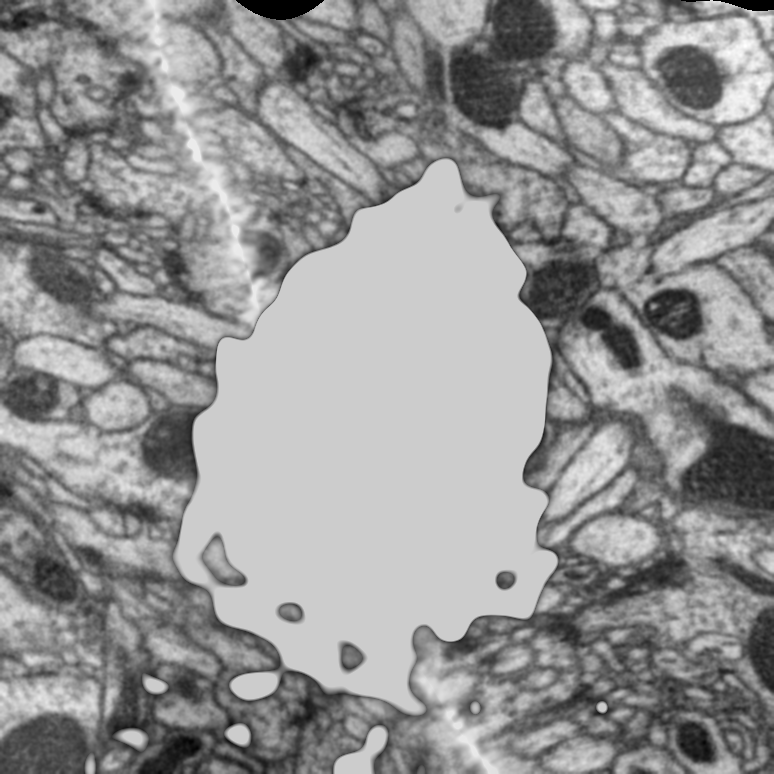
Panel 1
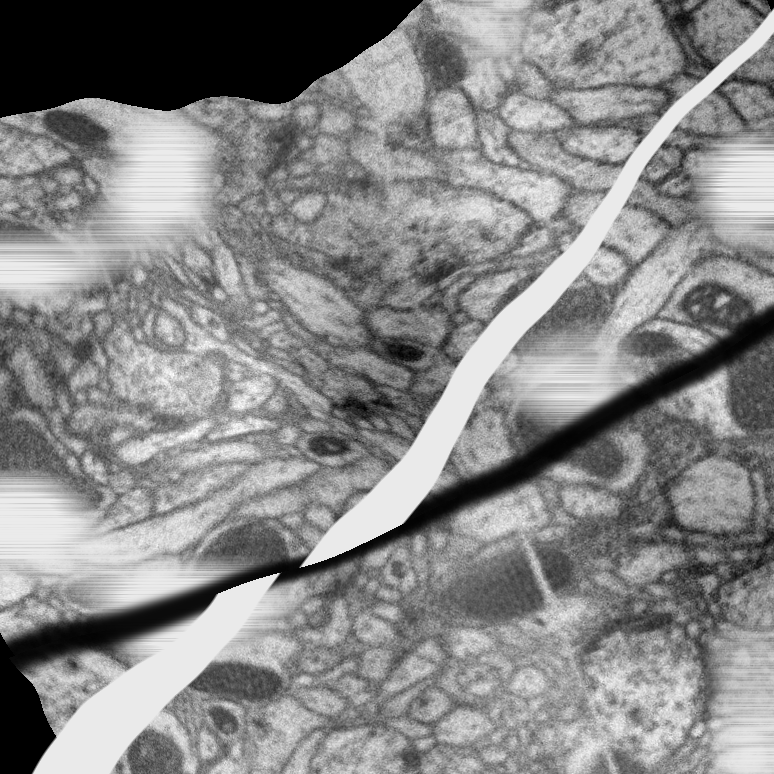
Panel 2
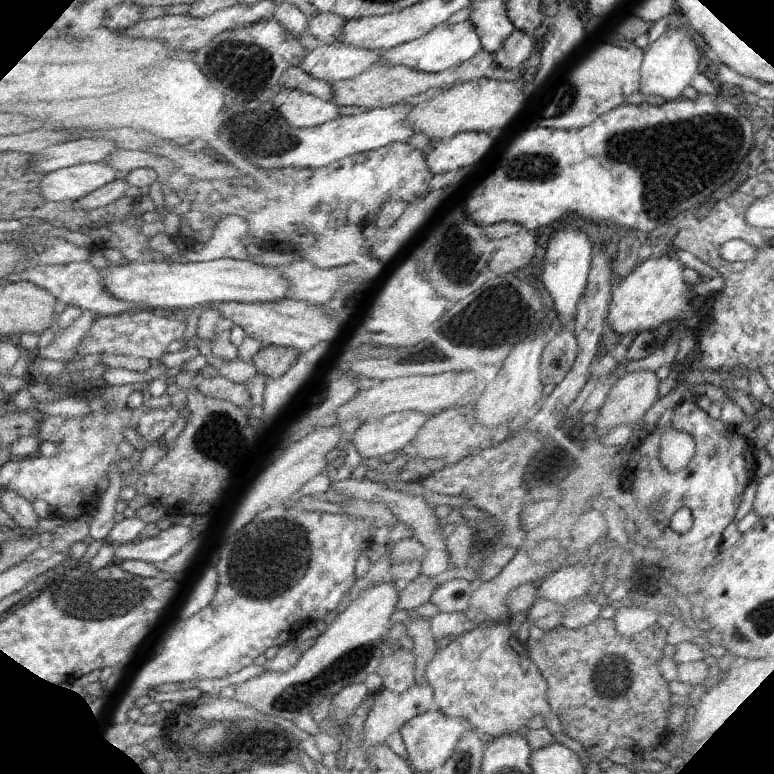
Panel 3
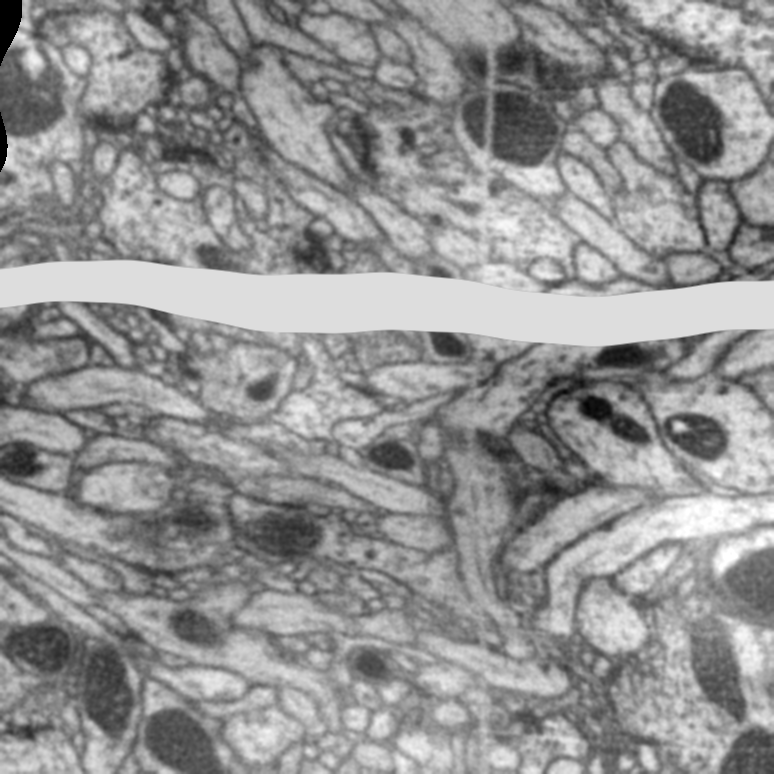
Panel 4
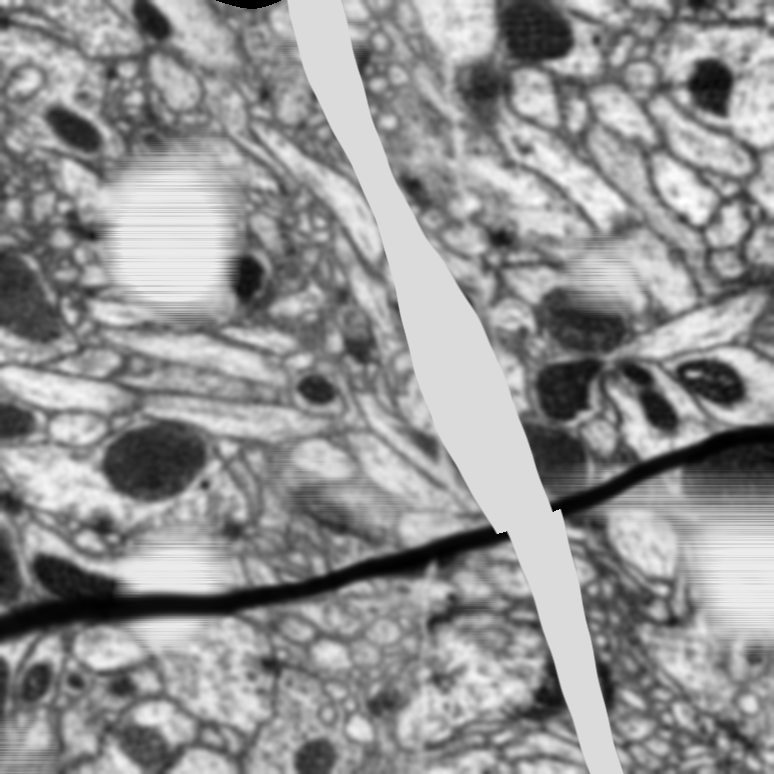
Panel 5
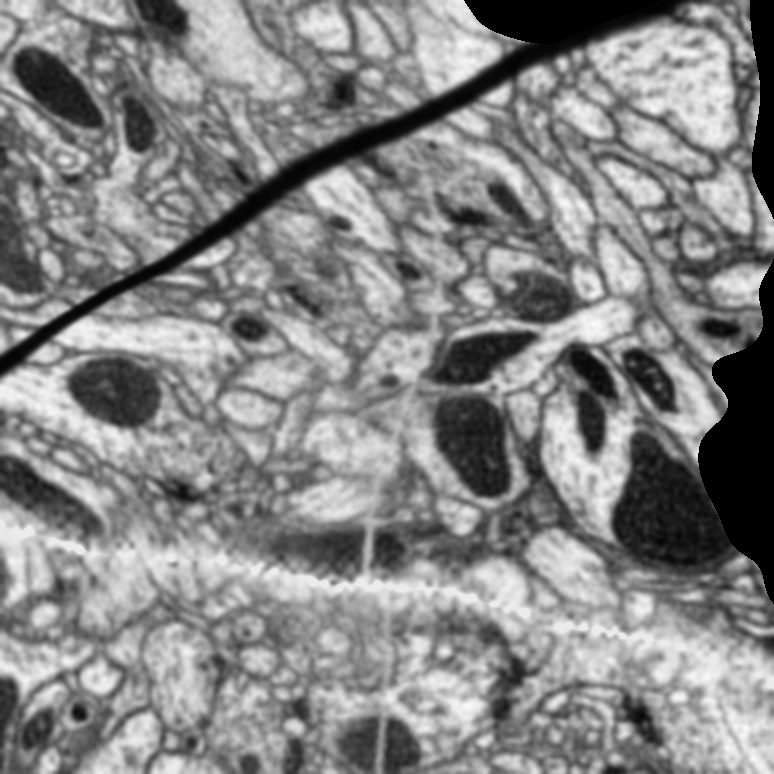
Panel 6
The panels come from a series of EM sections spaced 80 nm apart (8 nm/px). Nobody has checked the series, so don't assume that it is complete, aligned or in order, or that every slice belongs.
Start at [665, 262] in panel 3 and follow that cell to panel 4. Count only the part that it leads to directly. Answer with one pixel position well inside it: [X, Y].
[610, 622]

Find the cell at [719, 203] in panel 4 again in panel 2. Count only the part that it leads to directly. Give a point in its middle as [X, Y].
[666, 160]

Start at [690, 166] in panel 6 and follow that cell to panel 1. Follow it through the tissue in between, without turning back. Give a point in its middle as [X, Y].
[639, 98]

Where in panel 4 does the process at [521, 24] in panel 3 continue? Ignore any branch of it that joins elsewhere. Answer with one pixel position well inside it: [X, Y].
[753, 248]

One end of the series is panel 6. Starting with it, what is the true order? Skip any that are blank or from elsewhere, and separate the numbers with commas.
6, 2, 5, 3, 1, 4

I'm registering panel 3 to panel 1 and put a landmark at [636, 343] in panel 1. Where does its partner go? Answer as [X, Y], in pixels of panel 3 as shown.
[532, 150]

